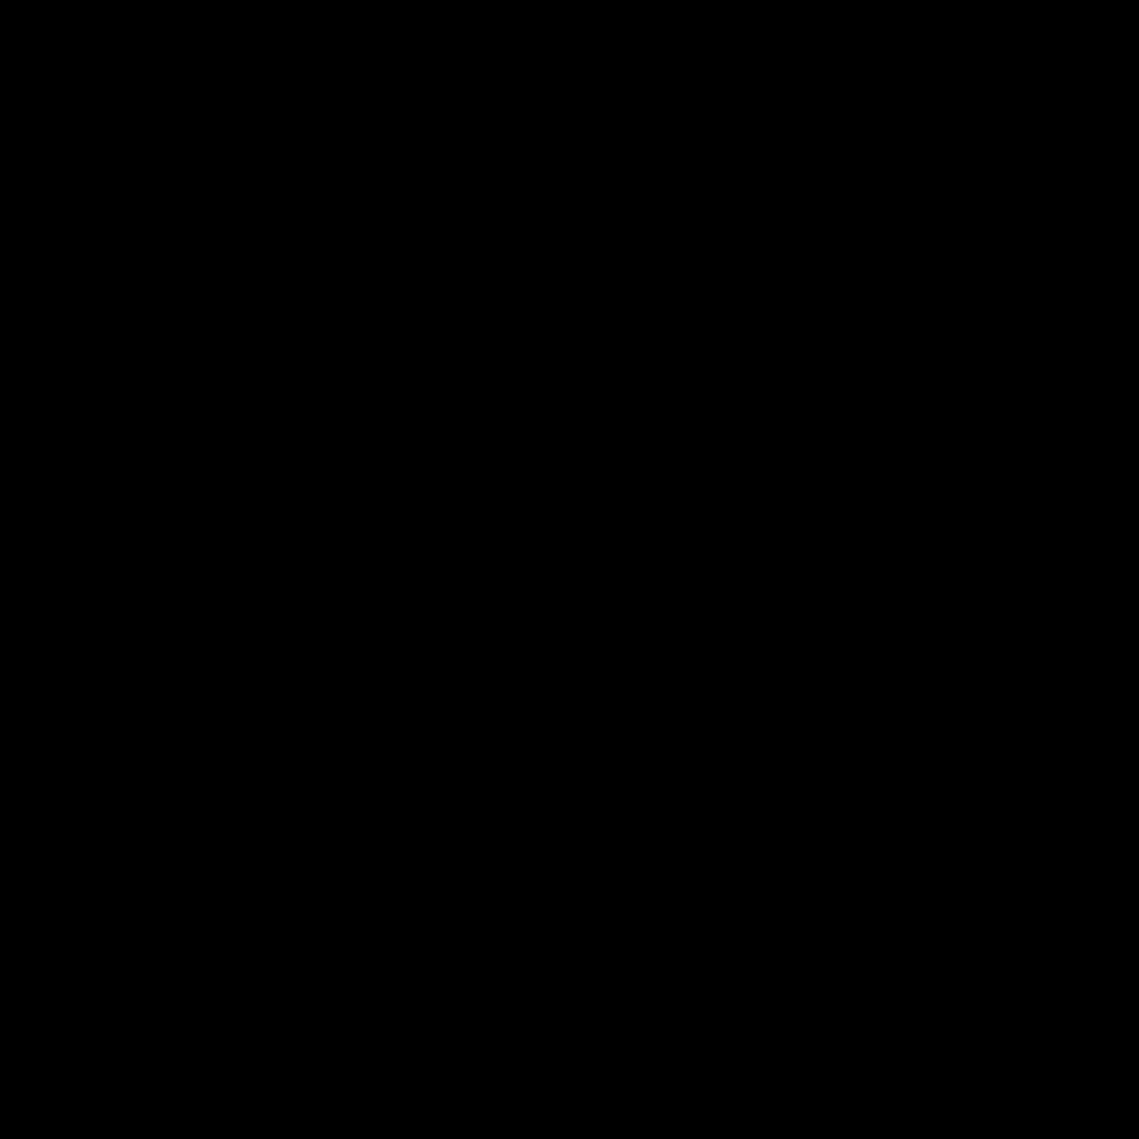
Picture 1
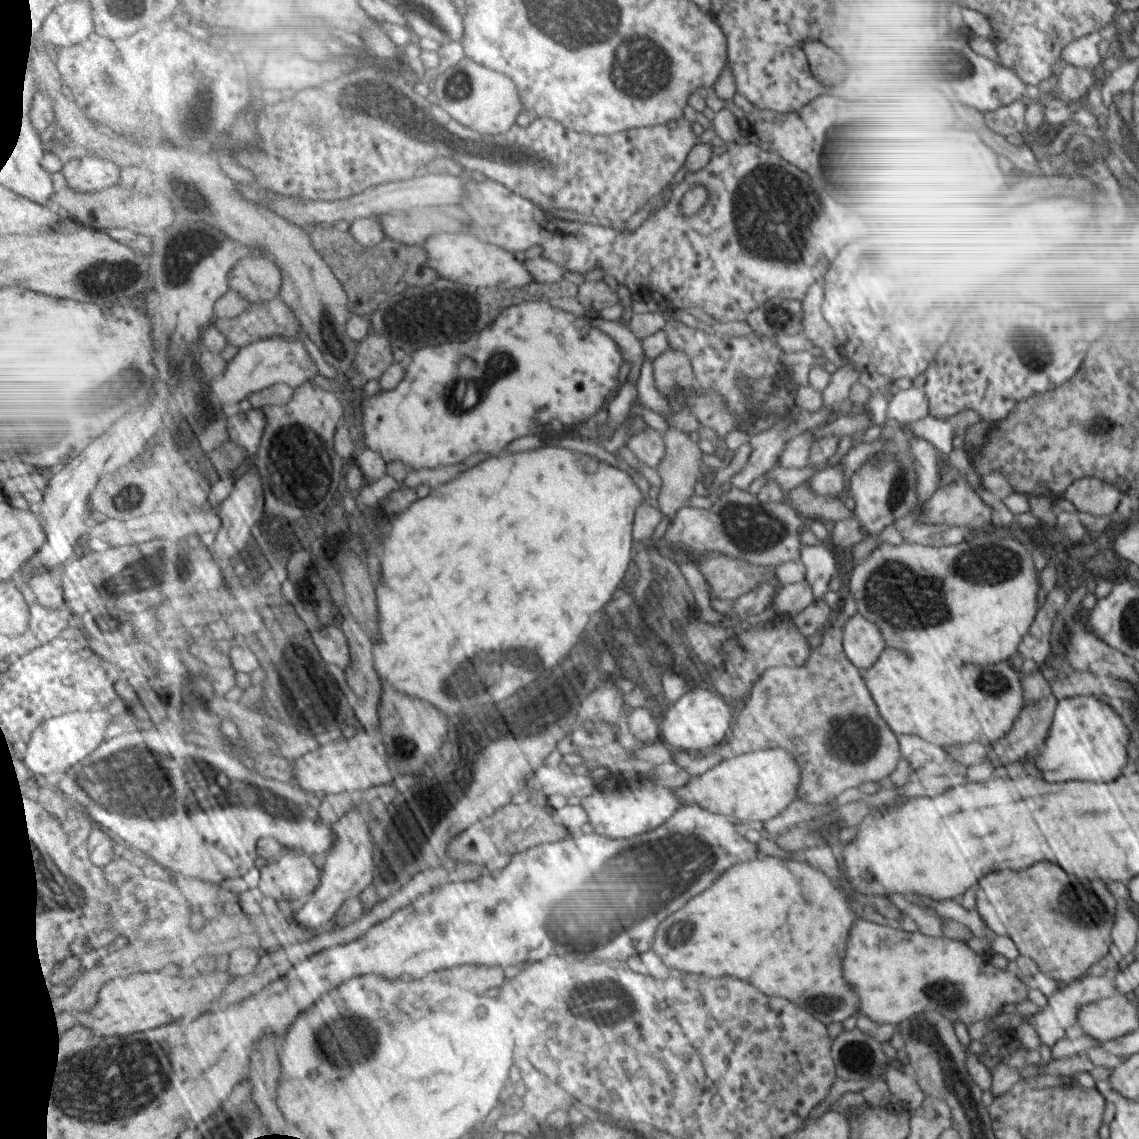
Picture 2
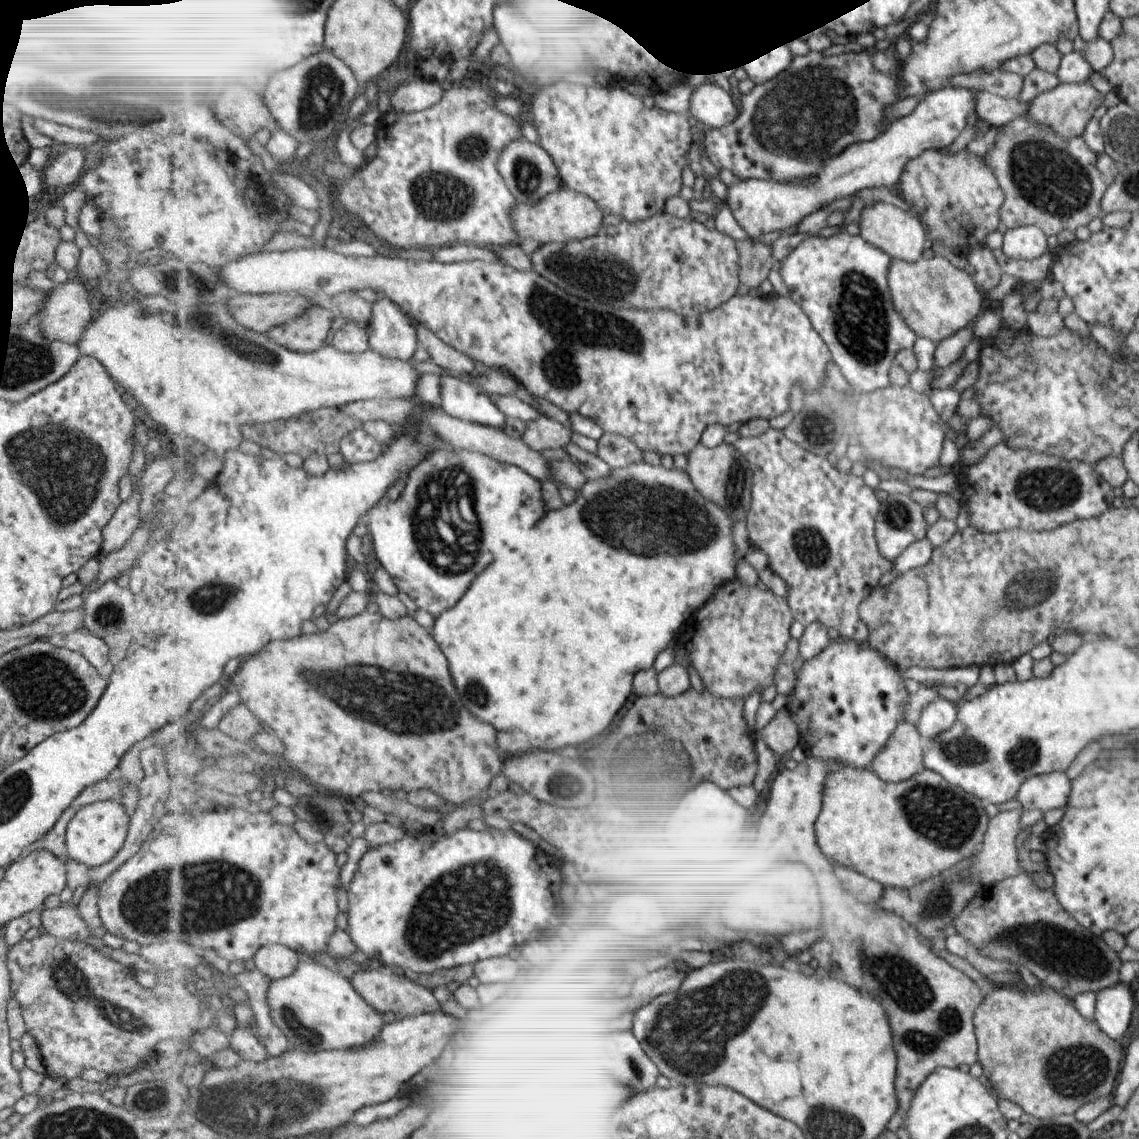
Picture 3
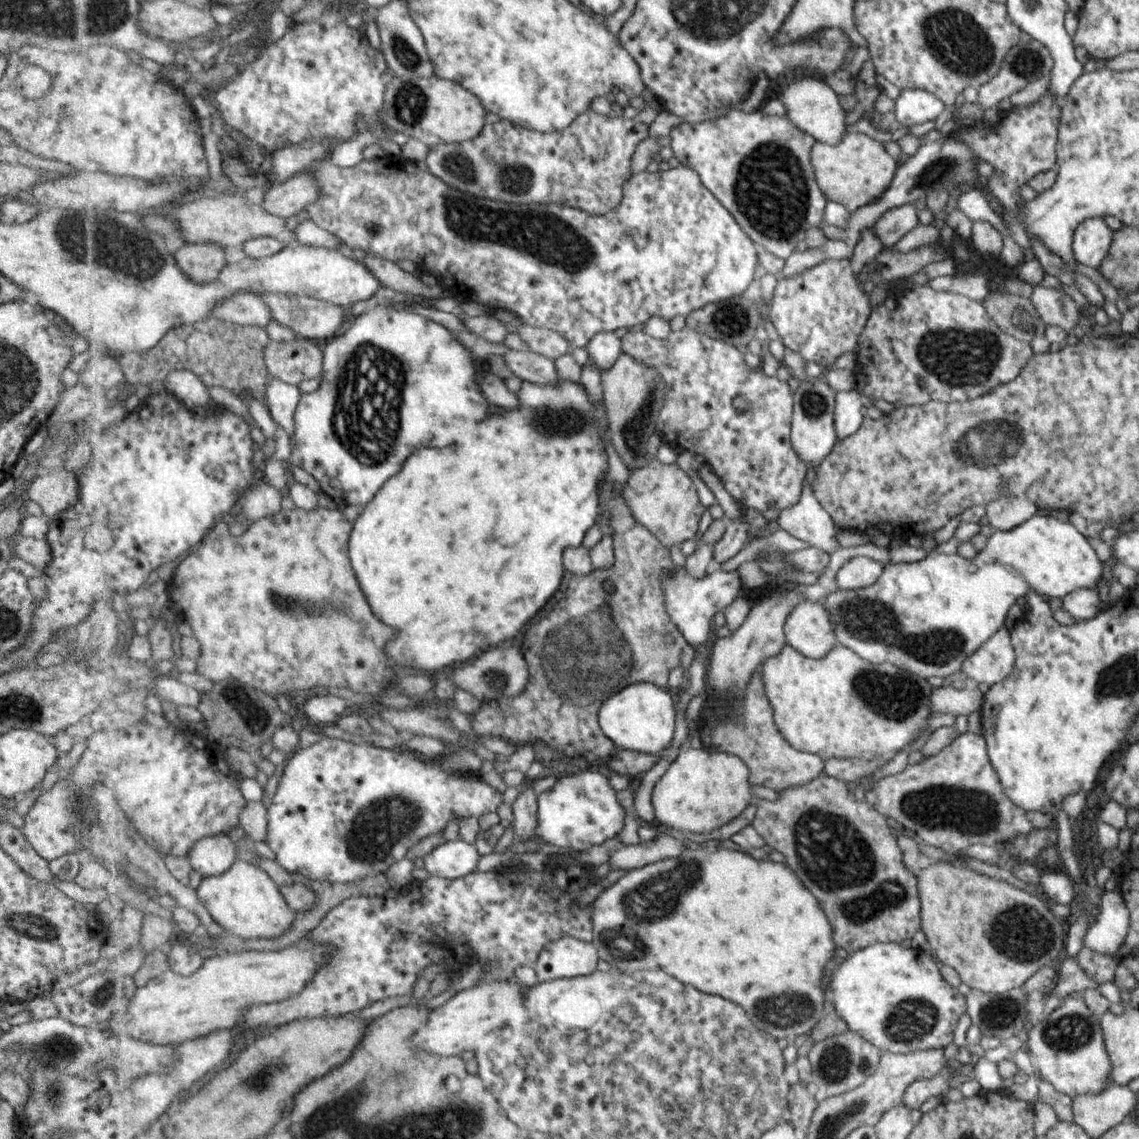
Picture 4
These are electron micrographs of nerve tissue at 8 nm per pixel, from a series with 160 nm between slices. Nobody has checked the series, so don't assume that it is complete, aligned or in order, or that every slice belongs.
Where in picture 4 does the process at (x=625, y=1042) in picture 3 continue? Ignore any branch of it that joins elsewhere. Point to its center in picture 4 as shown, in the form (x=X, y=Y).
(x=566, y=957)

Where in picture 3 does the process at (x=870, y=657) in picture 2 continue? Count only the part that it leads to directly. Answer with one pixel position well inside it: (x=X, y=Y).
(x=902, y=757)

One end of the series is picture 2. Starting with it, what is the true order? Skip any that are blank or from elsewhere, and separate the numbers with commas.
2, 4, 3

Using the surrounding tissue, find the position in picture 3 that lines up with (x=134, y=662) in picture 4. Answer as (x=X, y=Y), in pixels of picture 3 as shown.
(x=205, y=750)

